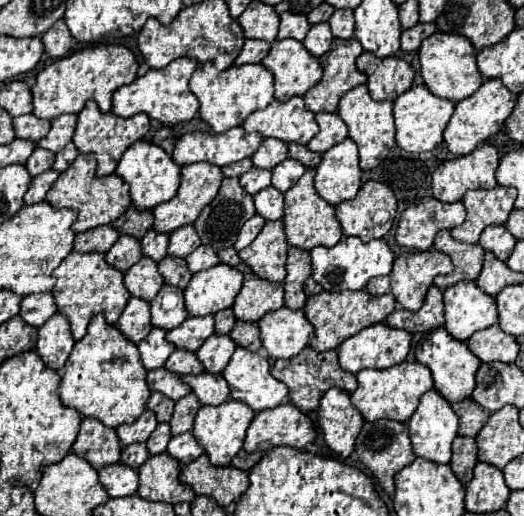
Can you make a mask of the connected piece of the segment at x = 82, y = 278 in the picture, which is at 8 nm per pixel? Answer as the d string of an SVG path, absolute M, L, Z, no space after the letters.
M72 252L62 260L62 264L52 272L52 276L56 278L56 284L50 292L54 296L58 314L64 314L68 318L74 340L80 340L86 334L86 326L96 314L104 314L108 324L116 324L124 306L130 300L130 294L122 284L122 272L110 268L104 260L104 254Z

